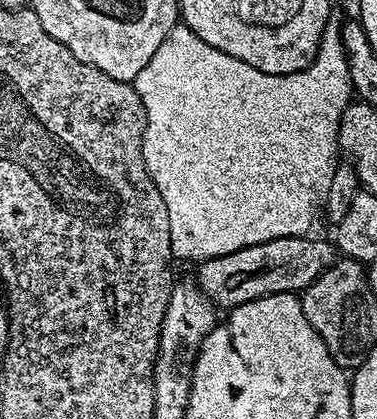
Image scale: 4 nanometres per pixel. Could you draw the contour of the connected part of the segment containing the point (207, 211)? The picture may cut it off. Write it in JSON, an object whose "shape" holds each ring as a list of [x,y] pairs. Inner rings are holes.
{"shape":[[[336,16],[329,17],[326,28],[322,32],[320,47],[312,63],[305,70],[289,74],[258,72],[258,68],[250,68],[250,64],[226,52],[218,52],[218,48],[210,48],[210,44],[206,44],[206,40],[198,37],[190,27],[177,24],[170,32],[170,36],[162,40],[158,52],[150,56],[150,64],[146,64],[142,72],[138,72],[134,85],[144,105],[148,121],[142,144],[142,156],[158,192],[162,192],[162,200],[166,200],[166,213],[170,215],[170,244],[173,255],[177,259],[189,258],[192,264],[199,264],[218,256],[230,256],[254,244],[266,244],[270,240],[290,236],[302,238],[311,231],[308,229],[316,218],[316,212],[318,216],[338,165],[336,154],[338,155],[340,150],[340,121],[348,103],[354,98],[348,57],[342,44],[341,19],[336,19]]]}

